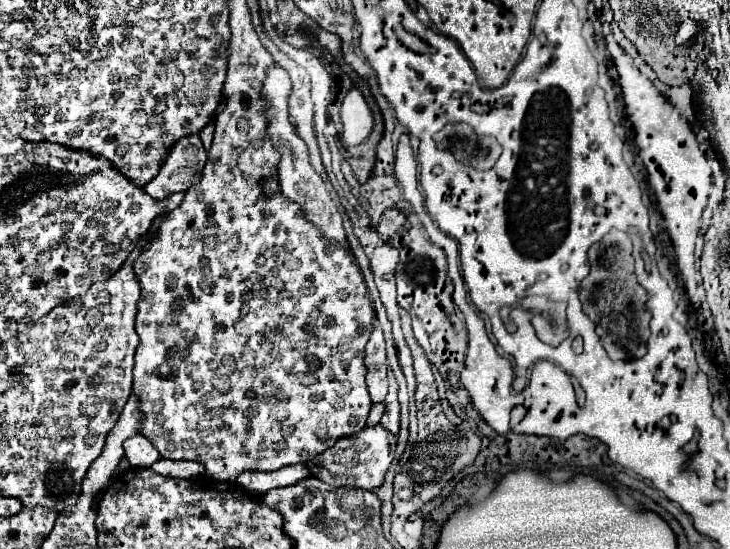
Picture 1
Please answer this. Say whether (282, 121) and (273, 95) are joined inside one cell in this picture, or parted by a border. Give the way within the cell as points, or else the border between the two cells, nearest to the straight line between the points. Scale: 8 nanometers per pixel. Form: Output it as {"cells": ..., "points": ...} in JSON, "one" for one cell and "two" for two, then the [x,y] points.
{"cells":"one","points":[[281,106]]}

